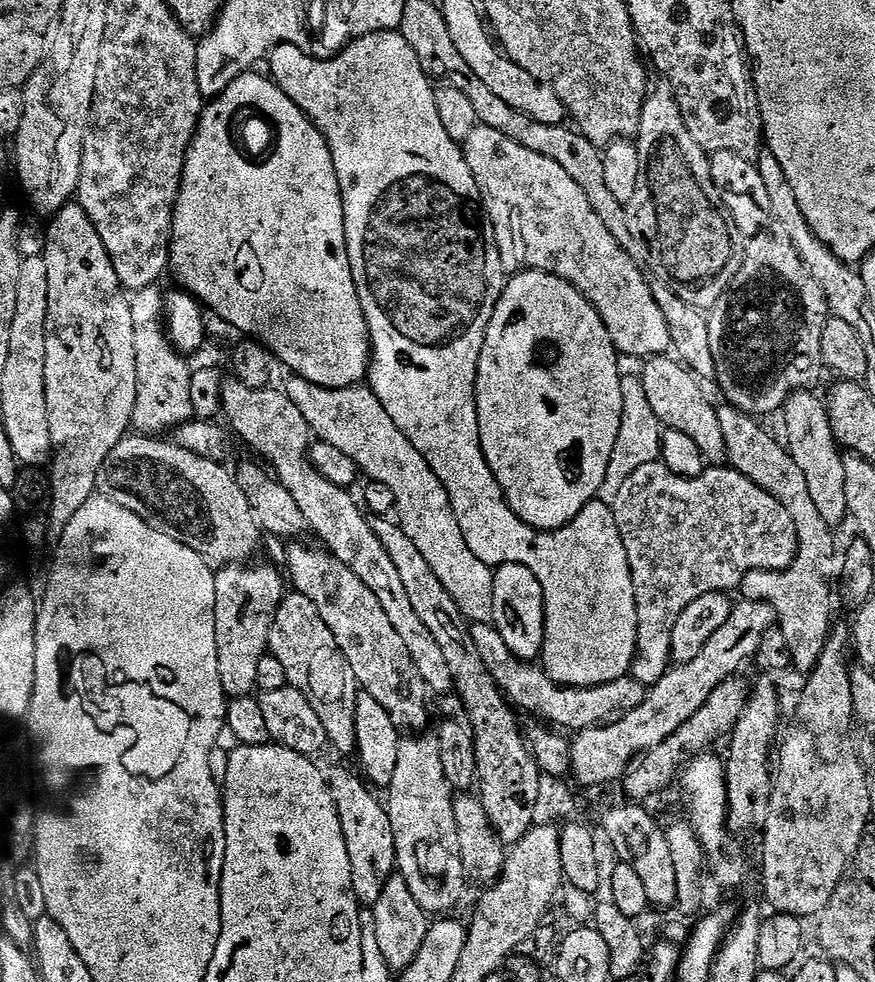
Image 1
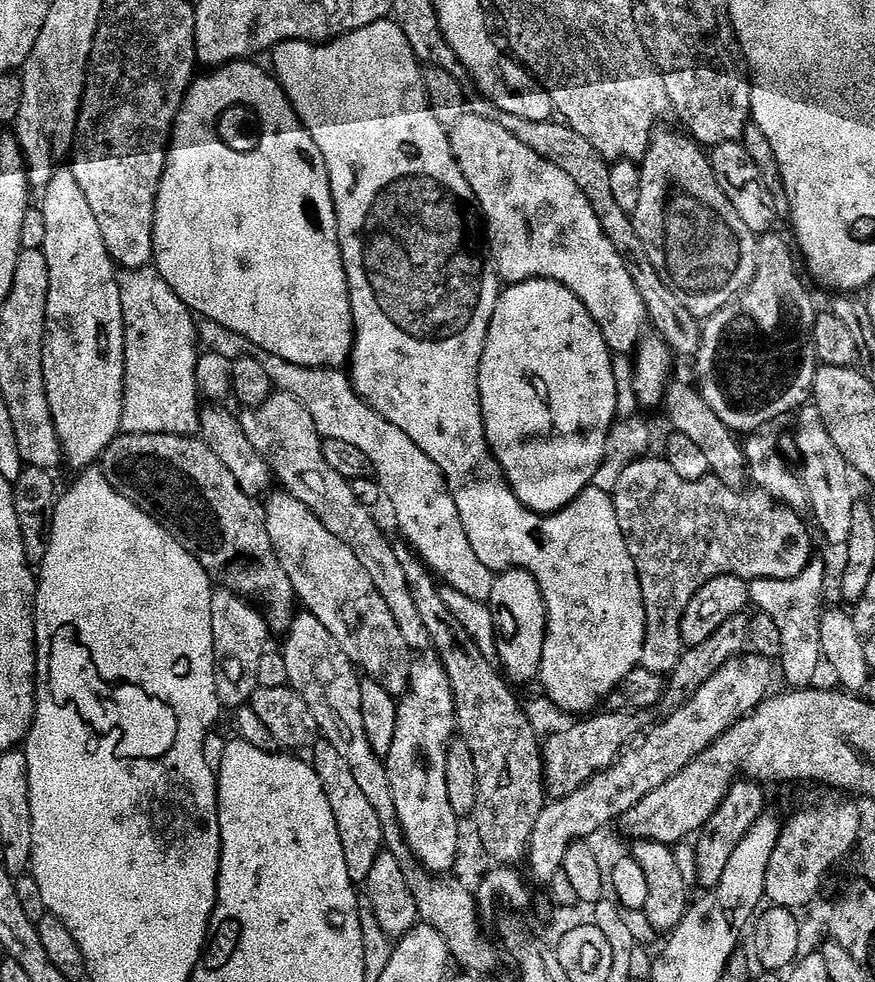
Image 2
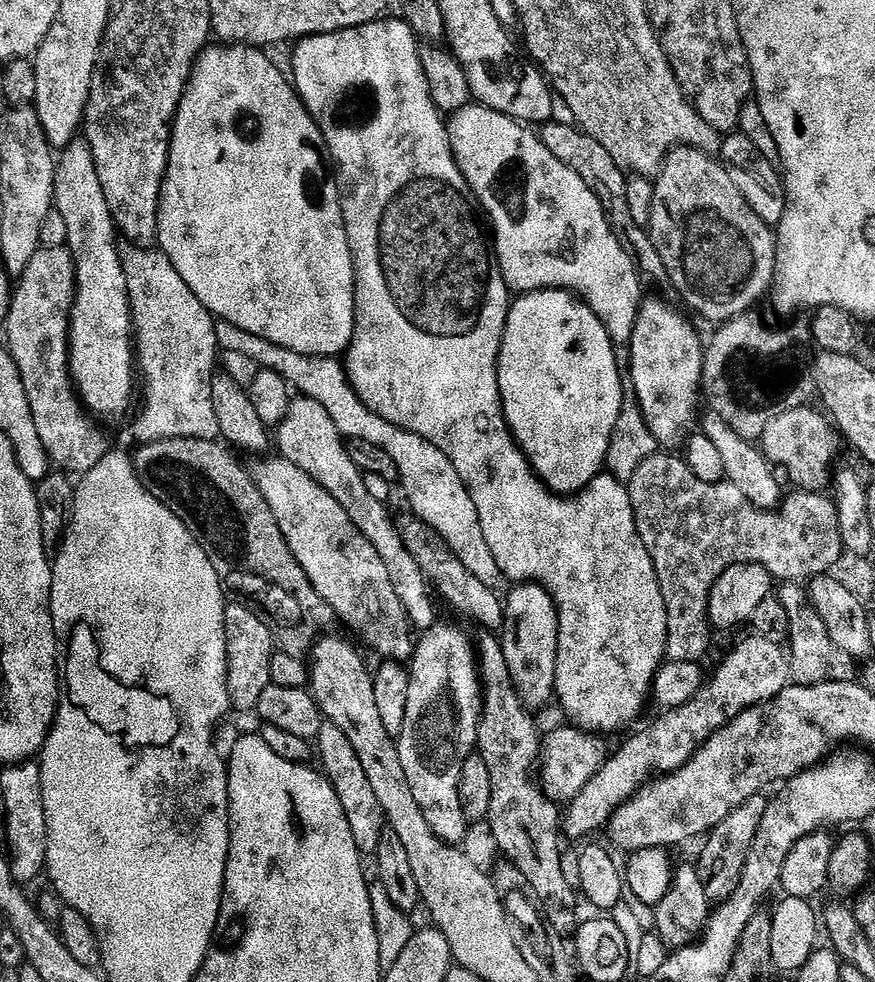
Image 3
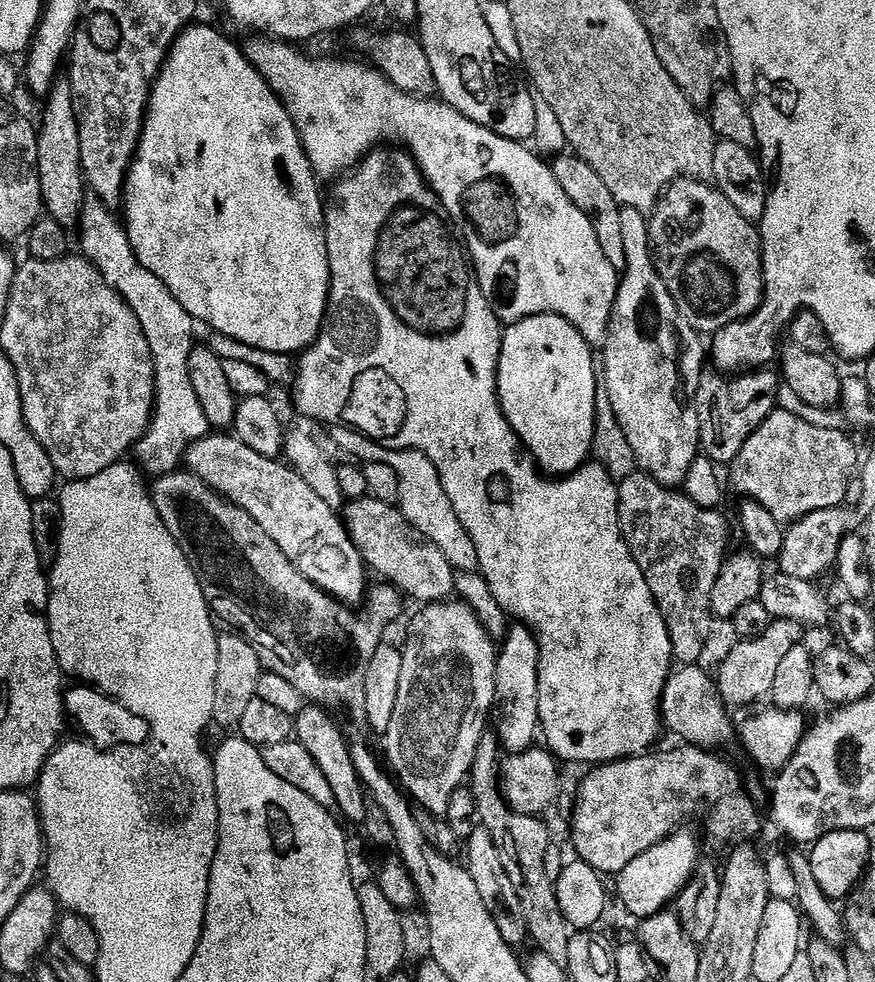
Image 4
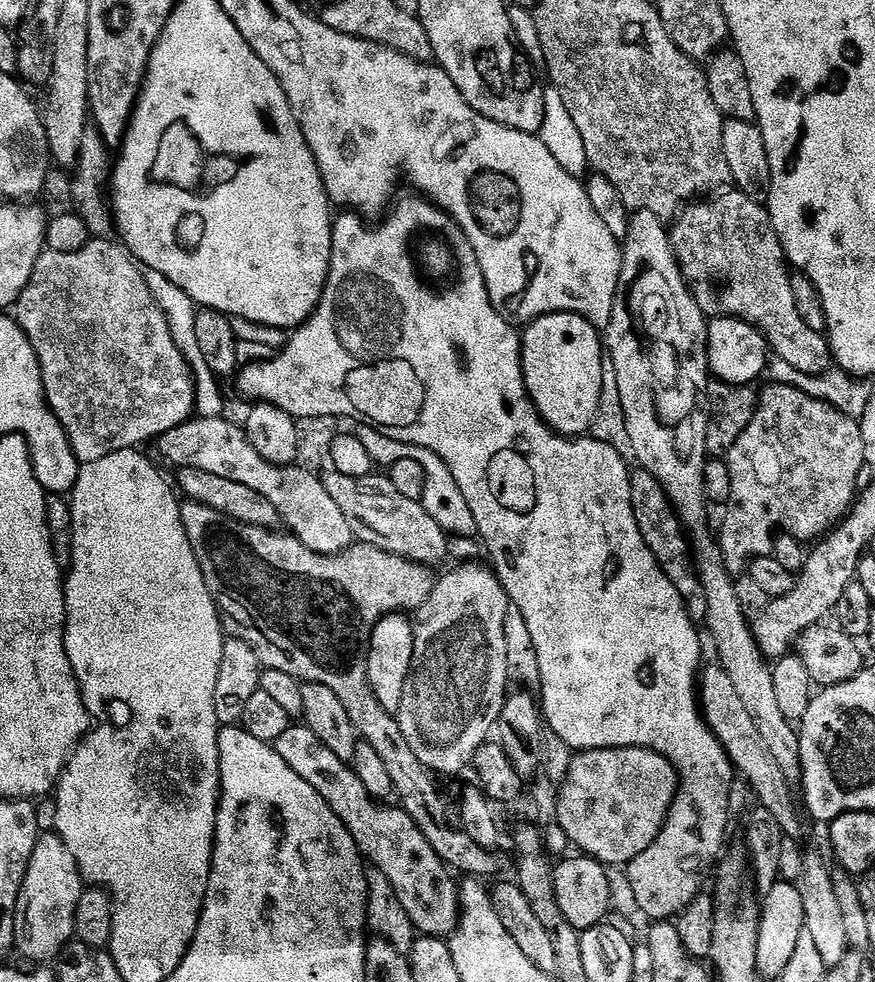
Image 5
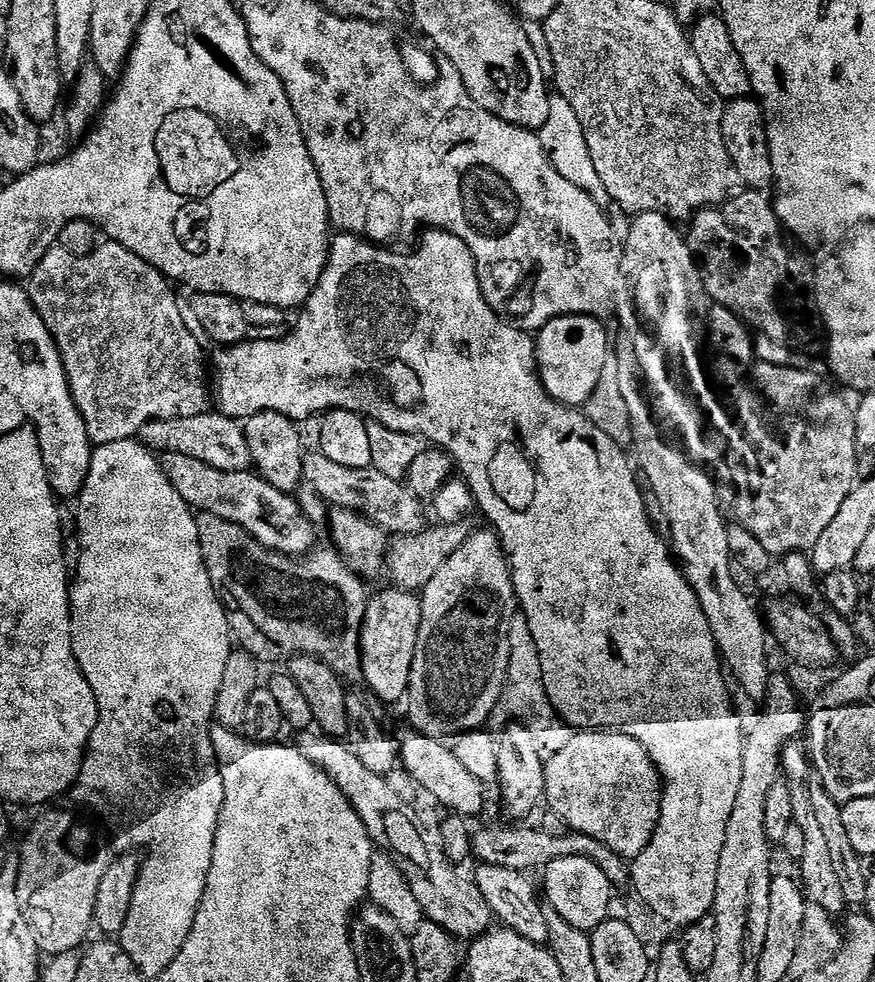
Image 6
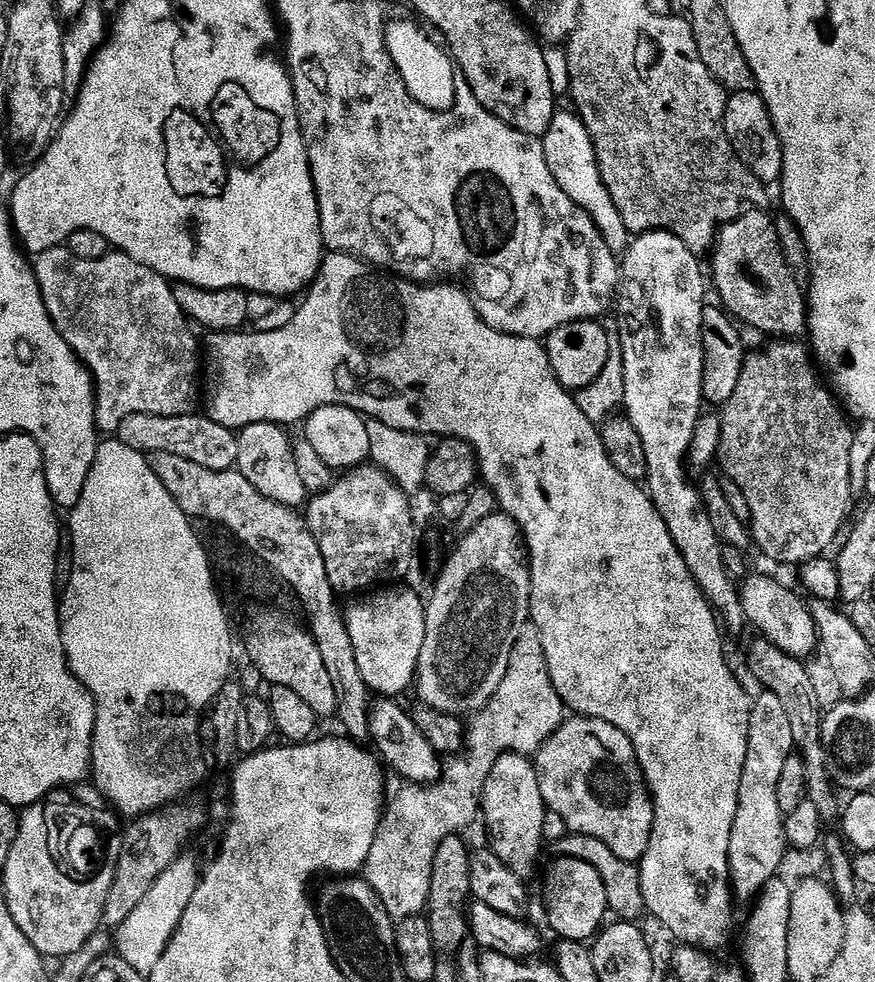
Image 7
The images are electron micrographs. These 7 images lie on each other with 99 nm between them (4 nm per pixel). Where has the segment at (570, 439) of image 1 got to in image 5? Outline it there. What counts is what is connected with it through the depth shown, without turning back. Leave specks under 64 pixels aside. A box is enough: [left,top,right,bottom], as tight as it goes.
[520,312,606,438]

